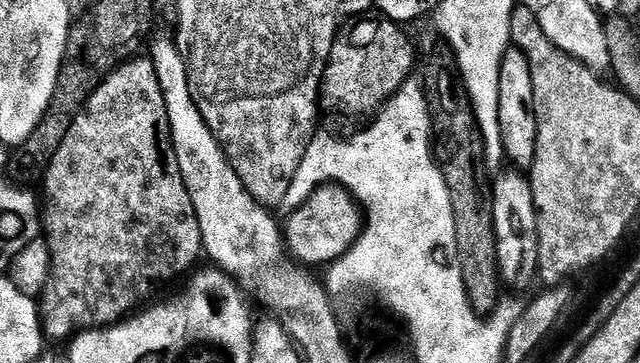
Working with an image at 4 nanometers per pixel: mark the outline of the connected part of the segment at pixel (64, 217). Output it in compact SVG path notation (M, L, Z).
M145 57L145 59L133 59L122 62L116 70L111 72L105 79L105 82L101 83L97 89L95 89L93 95L86 101L84 107L73 119L70 132L67 133L67 137L63 139L63 143L59 145L58 152L55 153L53 159L49 161L49 166L43 171L43 183L45 179L45 199L49 202L49 220L48 217L43 223L43 238L46 243L49 244L49 256L51 257L51 265L49 266L49 280L45 286L45 290L41 292L39 296L39 310L41 313L41 326L43 328L43 335L46 340L49 339L65 339L69 341L74 338L78 333L91 331L94 329L100 329L110 325L116 325L126 317L132 316L134 312L138 310L142 305L148 304L149 298L153 295L153 290L156 289L160 283L169 283L172 279L177 279L183 274L197 258L202 258L203 248L201 245L201 230L199 229L199 221L197 220L197 214L195 213L195 205L191 201L191 197L187 193L187 185L183 181L183 173L179 169L179 161L175 157L175 145L171 141L171 125L169 124L169 118L167 117L167 105L163 101L163 89L159 85L159 77L155 73L155 65L152 58Z

